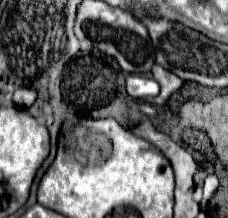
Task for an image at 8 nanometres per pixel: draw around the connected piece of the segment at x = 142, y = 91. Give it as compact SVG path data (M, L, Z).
M129 76L127 78L127 92L129 96L143 100L143 98L153 98L159 94L159 84L153 78L145 76Z

